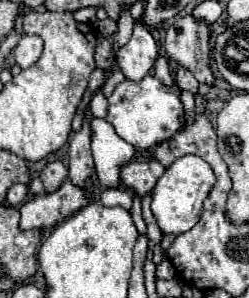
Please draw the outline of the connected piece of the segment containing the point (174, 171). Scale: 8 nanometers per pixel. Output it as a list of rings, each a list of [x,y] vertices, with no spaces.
[[[193,154],[177,158],[165,170],[165,174],[159,178],[157,186],[153,188],[151,210],[153,210],[153,216],[155,216],[161,232],[179,236],[179,234],[191,230],[197,224],[197,220],[201,218],[203,200],[207,198],[213,184],[215,184],[215,174],[205,160],[201,160],[199,156],[193,156]]]

